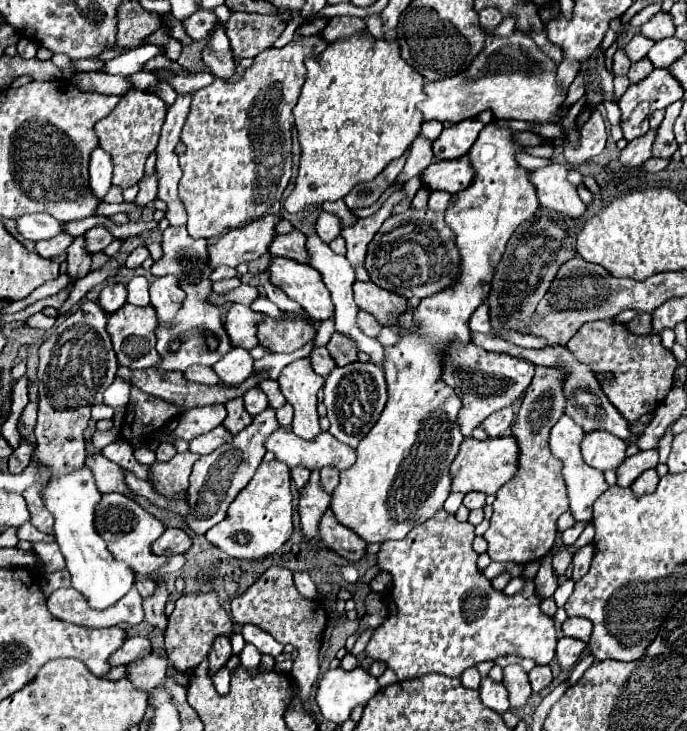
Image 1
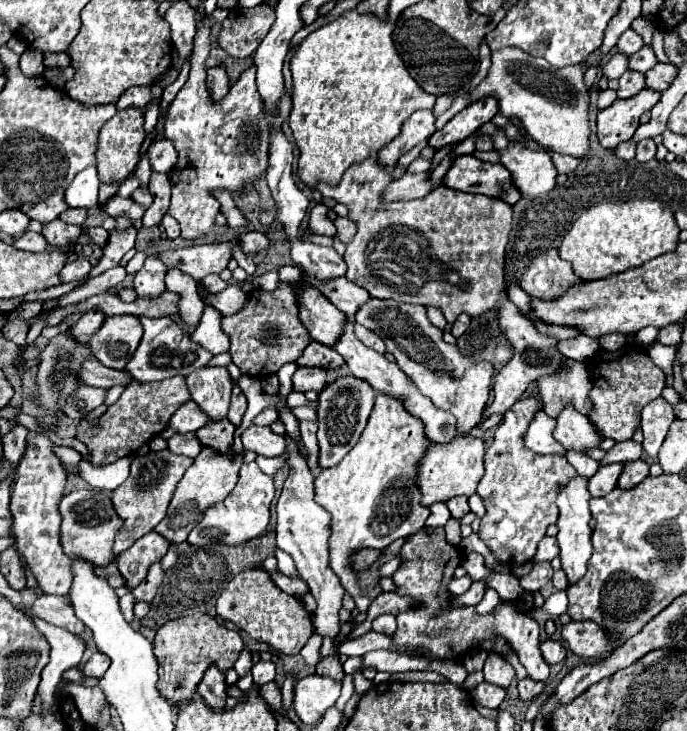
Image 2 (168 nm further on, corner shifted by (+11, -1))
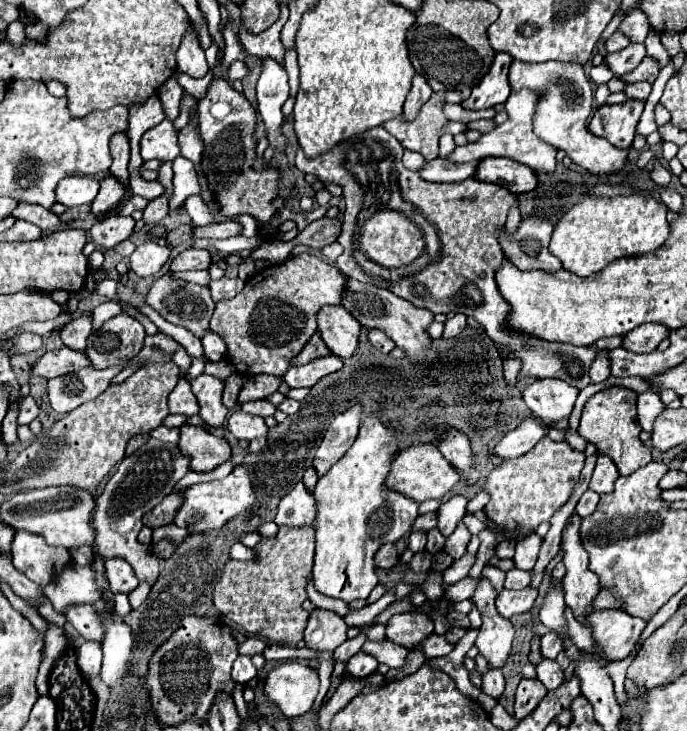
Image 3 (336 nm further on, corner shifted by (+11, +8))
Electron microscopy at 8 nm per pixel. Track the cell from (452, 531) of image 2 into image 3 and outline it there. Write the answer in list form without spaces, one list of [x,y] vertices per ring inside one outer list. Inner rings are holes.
[[[460,521],[460,523],[458,523],[458,527],[456,527],[456,531],[446,539],[444,551],[446,551],[450,557],[460,559],[460,557],[466,553],[466,545],[468,545],[470,537],[472,537],[472,535],[470,535],[468,527],[464,525],[464,521]]]

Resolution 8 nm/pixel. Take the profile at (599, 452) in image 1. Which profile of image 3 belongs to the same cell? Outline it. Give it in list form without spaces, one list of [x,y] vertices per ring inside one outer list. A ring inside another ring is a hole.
[[[536,379],[522,391],[522,399],[542,423],[568,419],[578,397],[578,389],[560,379]]]

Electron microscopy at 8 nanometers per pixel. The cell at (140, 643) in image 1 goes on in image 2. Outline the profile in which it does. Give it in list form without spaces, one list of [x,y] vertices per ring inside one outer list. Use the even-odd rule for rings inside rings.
[[[94,652],[94,654],[86,660],[86,664],[84,664],[84,668],[82,668],[82,672],[84,672],[86,676],[96,676],[96,678],[102,678],[106,670],[108,670],[108,658],[104,658],[104,654],[100,654],[100,652]]]

